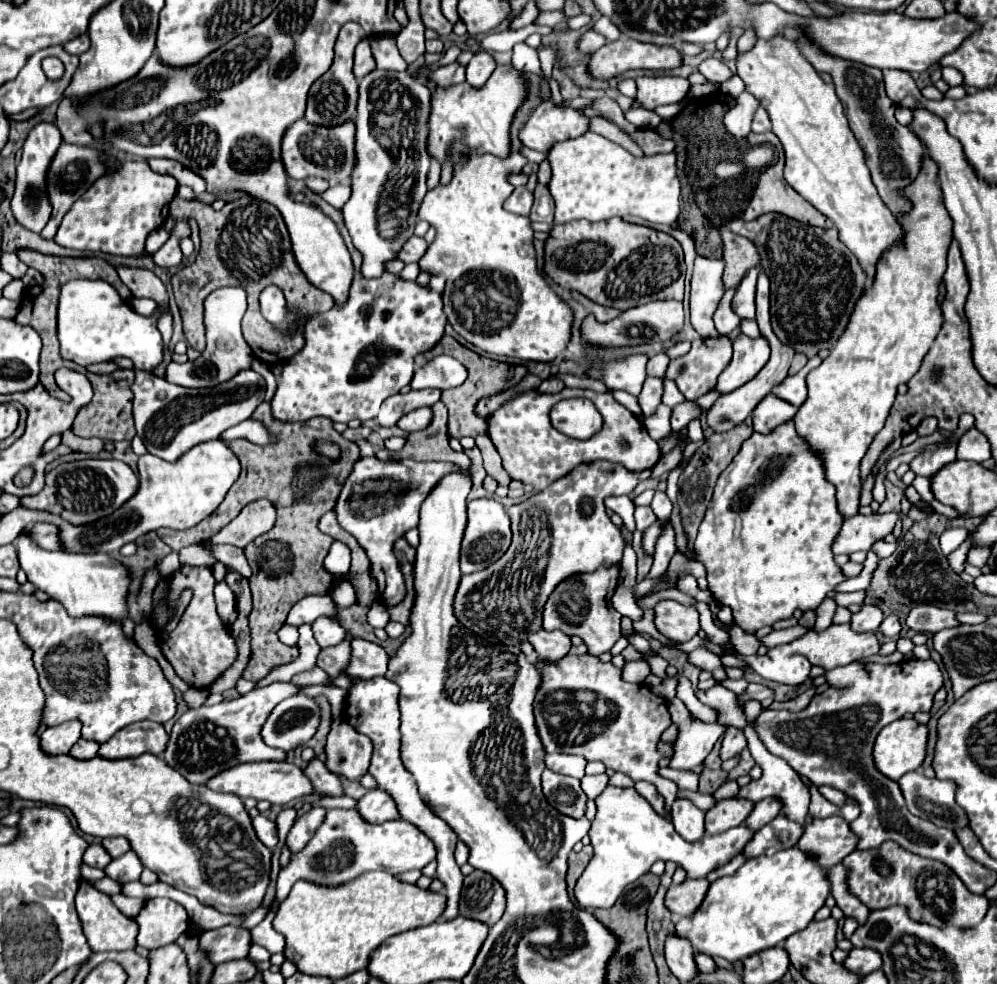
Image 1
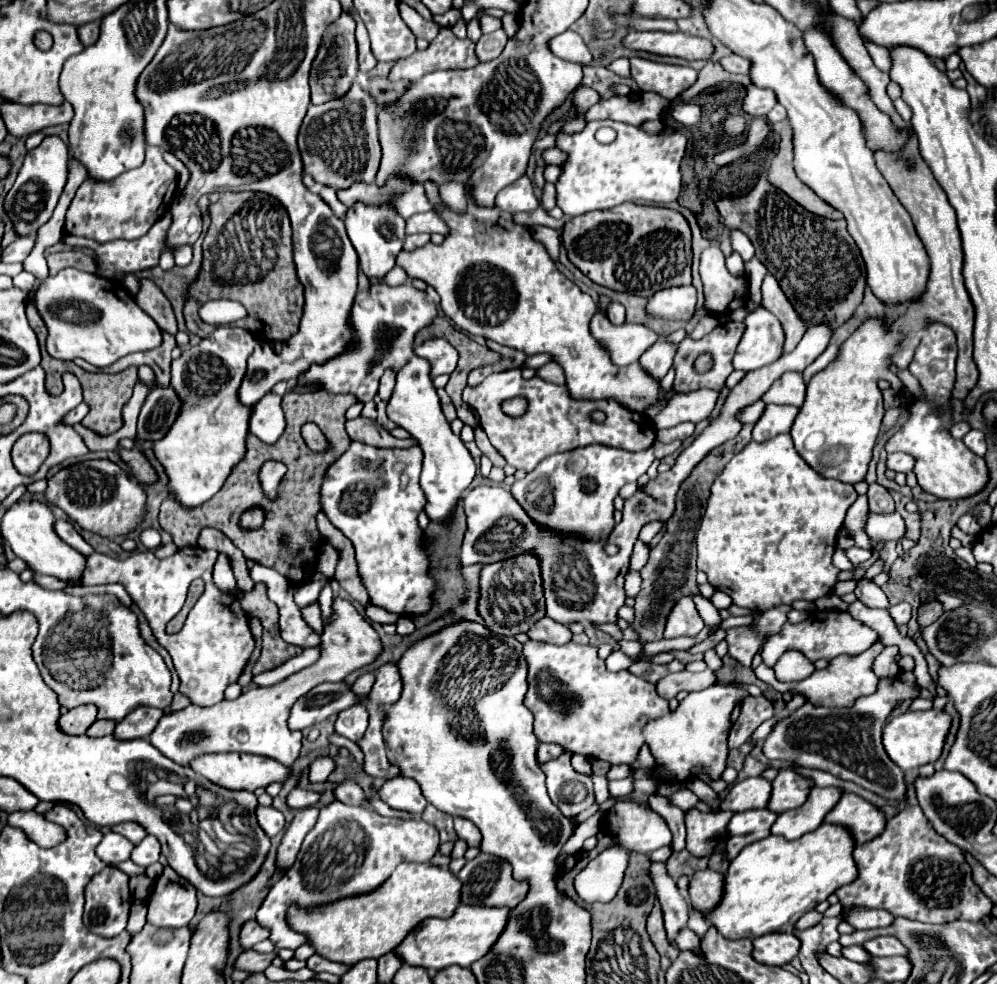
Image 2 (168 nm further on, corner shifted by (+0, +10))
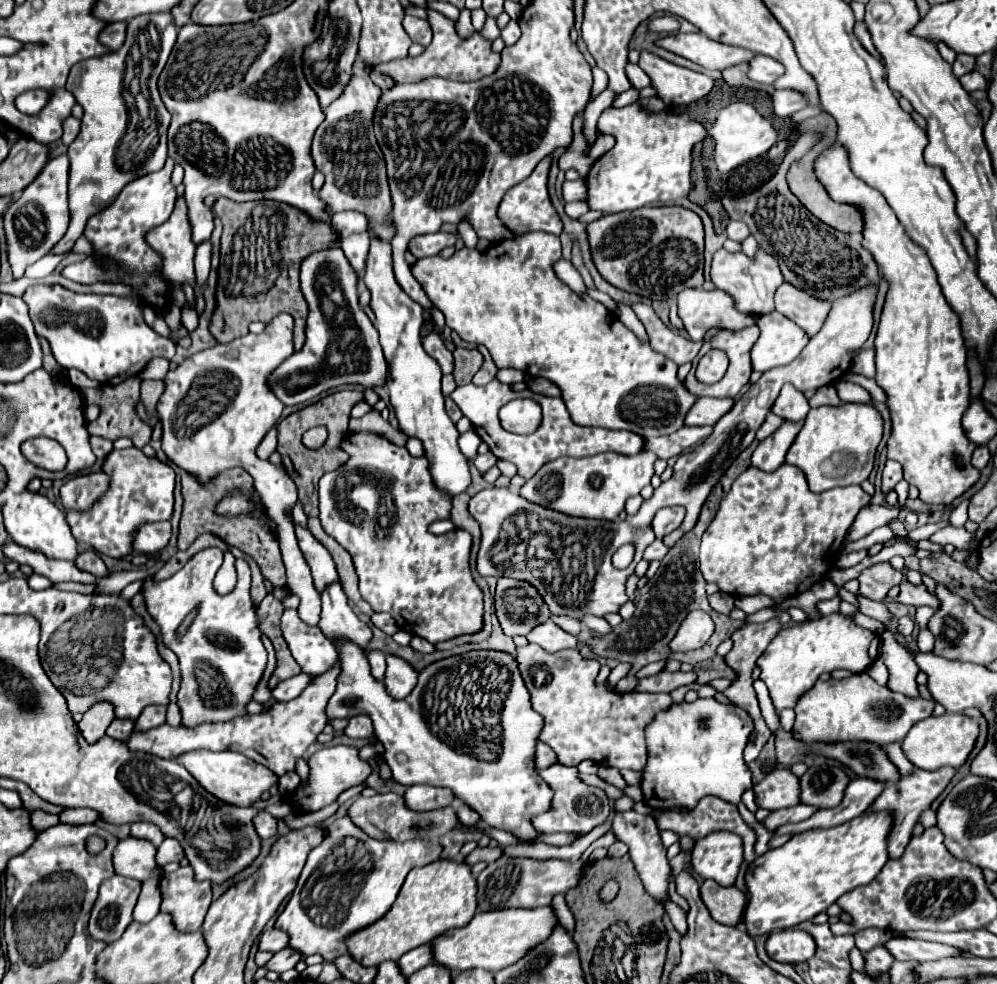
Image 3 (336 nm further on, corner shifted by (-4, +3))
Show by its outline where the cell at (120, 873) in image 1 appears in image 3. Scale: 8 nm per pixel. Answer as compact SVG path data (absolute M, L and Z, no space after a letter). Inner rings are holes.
M172 837L164 839L164 843L158 847L158 853L156 853L158 867L164 867L170 861L182 861L182 859L184 859L184 849L178 843L178 839L172 839Z

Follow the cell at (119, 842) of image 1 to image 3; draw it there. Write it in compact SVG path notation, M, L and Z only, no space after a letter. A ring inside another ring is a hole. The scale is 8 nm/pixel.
M148 821L132 823L132 831L130 831L130 835L134 835L134 837L142 837L142 839L148 839L148 841L152 841L156 847L166 839L166 835L160 831L160 827L154 825L154 823L148 823Z

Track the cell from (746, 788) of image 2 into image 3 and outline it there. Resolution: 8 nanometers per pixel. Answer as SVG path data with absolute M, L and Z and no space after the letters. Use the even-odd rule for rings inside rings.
M776 769L754 785L758 807L776 811L800 803L800 779L790 769Z

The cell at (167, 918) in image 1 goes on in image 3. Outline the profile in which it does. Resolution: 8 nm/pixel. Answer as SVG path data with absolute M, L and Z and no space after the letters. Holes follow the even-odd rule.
M190 865L174 873L164 873L160 879L162 907L170 913L178 931L196 931L202 927L206 911L212 903L212 883L196 881Z

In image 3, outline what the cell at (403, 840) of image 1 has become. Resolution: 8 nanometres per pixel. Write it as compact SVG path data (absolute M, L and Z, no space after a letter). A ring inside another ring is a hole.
M348 817L330 823L328 831L330 835L316 849L310 851L306 867L298 879L296 891L292 893L286 909L280 913L276 927L288 931L290 947L300 947L300 951L304 951L304 957L318 953L326 961L332 961L348 951L348 935L376 923L390 911L410 869L424 867L436 861L440 857L442 847L438 843L428 843L422 839L414 839L408 843L378 843L376 839L368 839L368 835L364 835L364 831L360 831Z

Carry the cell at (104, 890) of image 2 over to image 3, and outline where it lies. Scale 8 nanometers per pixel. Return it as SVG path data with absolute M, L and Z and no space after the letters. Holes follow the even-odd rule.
M114 875L100 885L98 899L92 907L88 931L96 941L112 943L120 939L132 923L132 911L140 895L140 883Z

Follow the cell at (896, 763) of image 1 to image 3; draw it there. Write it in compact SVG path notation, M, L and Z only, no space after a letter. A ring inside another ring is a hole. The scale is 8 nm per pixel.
M944 713L942 717L928 717L916 723L912 731L906 735L906 739L902 741L902 751L912 765L926 771L936 771L946 765L960 767L968 761L968 755L976 745L978 733L980 727L972 717L962 713Z

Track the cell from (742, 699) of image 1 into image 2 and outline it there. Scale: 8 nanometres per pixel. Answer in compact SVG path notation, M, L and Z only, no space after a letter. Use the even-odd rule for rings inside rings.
M714 684L712 688L692 692L688 694L676 708L676 712L670 712L666 718L650 720L644 726L644 738L650 746L652 756L656 758L656 764L662 764L666 768L666 778L674 784L688 782L690 770L694 766L702 766L706 774L712 778L720 778L722 770L726 768L726 738L730 730L730 714L748 696L748 690L736 686L736 684Z

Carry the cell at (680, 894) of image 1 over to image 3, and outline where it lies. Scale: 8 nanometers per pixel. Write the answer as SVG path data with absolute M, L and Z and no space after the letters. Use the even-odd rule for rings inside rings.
M704 881L700 887L700 895L710 915L724 925L740 925L744 909L748 905L748 897L736 887L720 887L718 883Z

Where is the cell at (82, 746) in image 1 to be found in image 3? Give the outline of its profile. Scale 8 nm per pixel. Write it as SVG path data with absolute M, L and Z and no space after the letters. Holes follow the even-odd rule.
M114 719L112 725L108 727L106 735L118 741L126 741L134 731L134 721L132 719Z

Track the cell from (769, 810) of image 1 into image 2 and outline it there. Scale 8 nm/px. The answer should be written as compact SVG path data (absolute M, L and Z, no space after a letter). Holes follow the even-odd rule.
M782 770L772 780L772 794L766 808L776 814L798 808L800 804L804 804L810 786L812 786L810 780L794 774L792 770Z

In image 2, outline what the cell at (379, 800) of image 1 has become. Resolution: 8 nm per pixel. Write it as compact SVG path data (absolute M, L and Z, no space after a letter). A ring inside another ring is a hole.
M404 776L386 780L382 784L382 788L376 792L376 796L382 802L386 802L390 808L404 810L404 812L410 812L414 816L420 816L424 806L426 806L426 800L420 792L420 786L414 780L408 780Z

